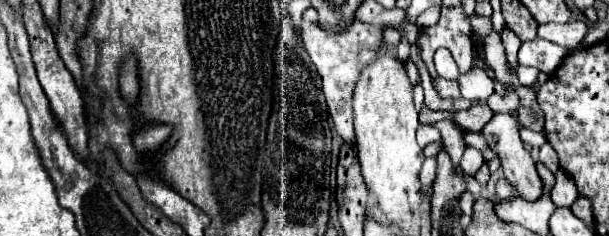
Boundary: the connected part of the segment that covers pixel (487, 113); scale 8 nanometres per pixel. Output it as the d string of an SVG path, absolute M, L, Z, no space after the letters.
M470 107L466 111L458 111L454 121L458 127L468 129L468 131L480 131L492 117L492 111L488 107Z

